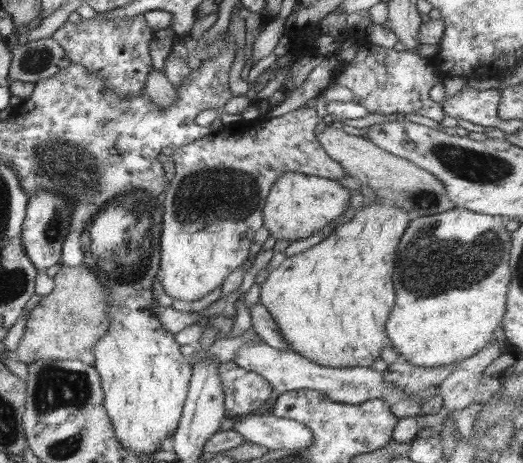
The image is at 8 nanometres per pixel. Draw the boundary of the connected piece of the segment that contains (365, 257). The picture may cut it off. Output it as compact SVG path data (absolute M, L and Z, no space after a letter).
M378 200L372 204L365 204L365 207L355 210L355 215L351 221L337 226L333 233L323 239L317 245L302 251L302 253L286 257L279 267L273 269L265 282L262 282L260 290L260 301L262 305L272 314L272 317L279 327L279 333L283 337L291 351L295 351L302 357L308 358L311 362L327 367L371 367L372 364L381 356L381 350L385 346L392 346L392 342L385 332L385 323L389 318L391 309L395 306L395 288L393 288L393 270L395 270L395 259L397 247L405 229L409 226L409 216L407 211L400 210L388 200Z

